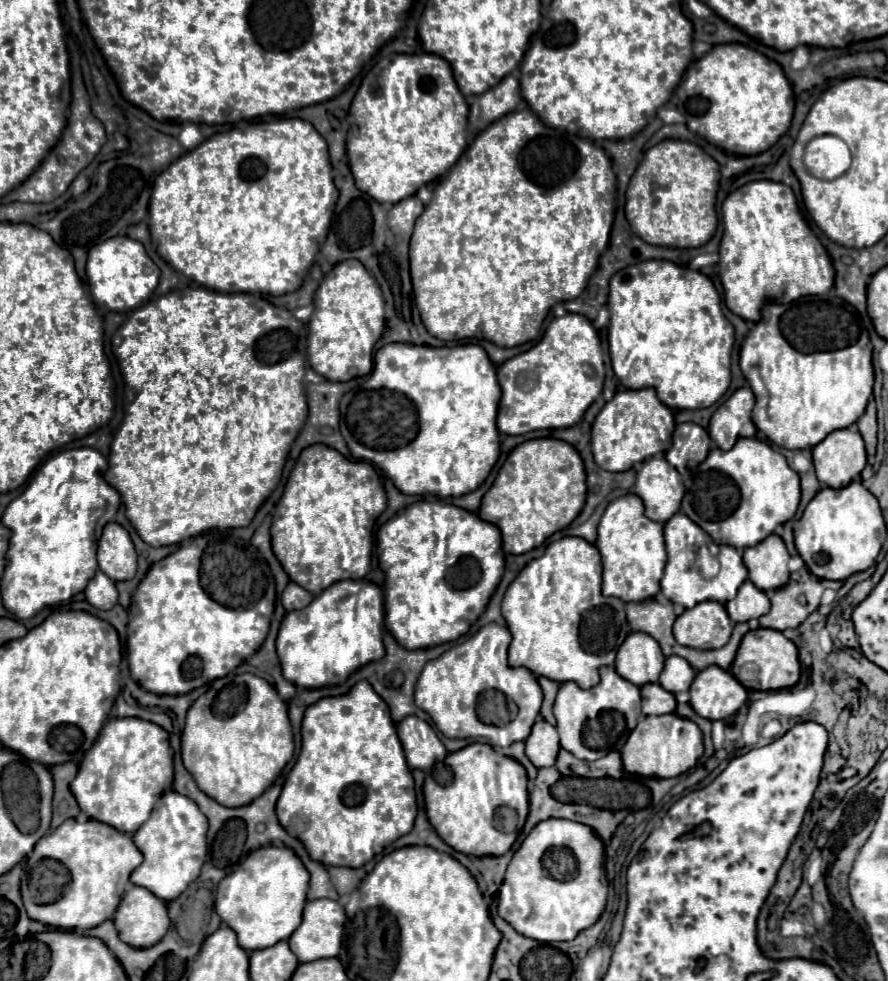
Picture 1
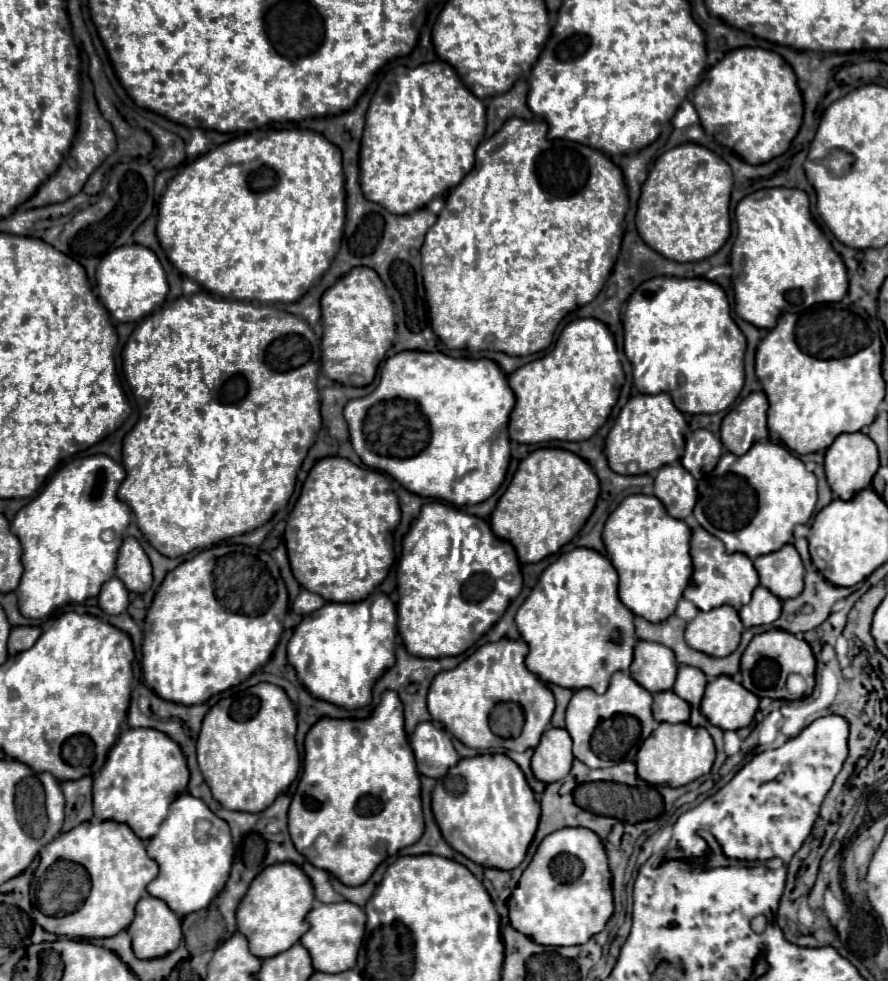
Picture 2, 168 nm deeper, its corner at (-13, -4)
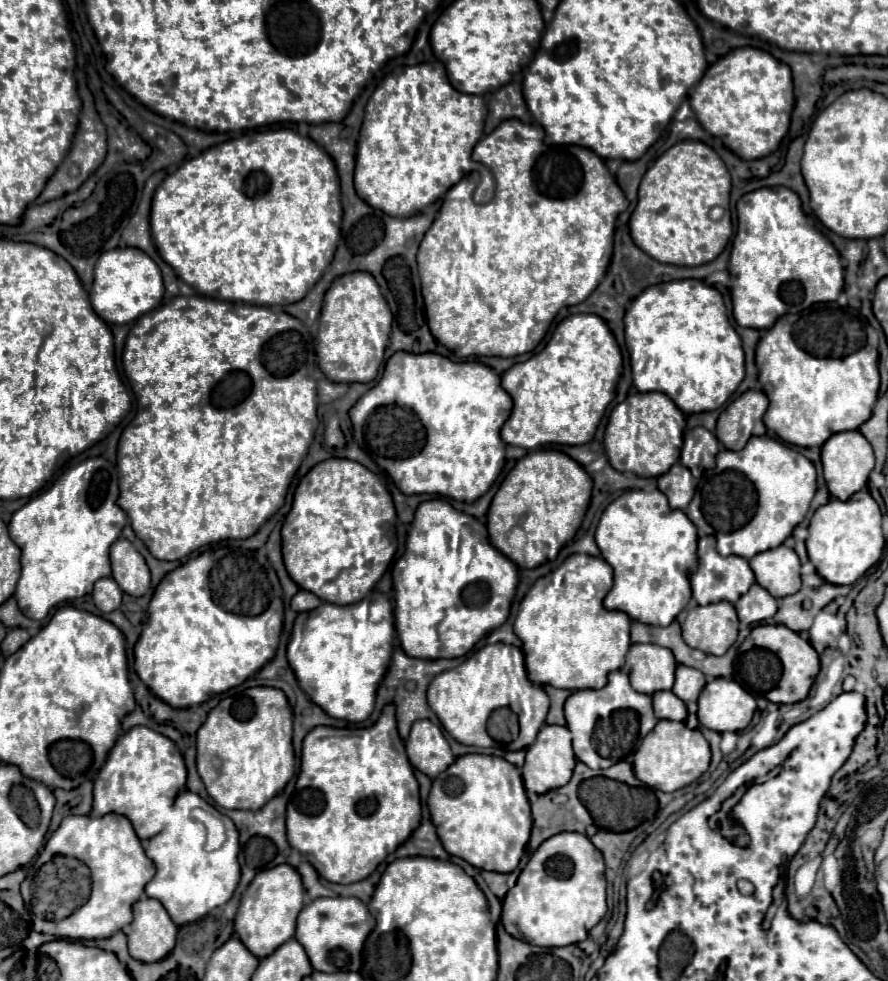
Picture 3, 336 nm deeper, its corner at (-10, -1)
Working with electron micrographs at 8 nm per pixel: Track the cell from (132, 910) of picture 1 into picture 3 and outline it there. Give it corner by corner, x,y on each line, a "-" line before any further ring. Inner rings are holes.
151,897
133,903
133,921
123,931
129,939
131,957
143,963
167,957
177,939
177,925
171,921
165,907

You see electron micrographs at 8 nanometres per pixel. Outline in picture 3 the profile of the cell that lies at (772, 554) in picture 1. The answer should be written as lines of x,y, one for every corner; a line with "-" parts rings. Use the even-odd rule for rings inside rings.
779,545
775,549
757,553
749,565
757,577
757,583
777,599
793,595
801,589
799,557
791,547

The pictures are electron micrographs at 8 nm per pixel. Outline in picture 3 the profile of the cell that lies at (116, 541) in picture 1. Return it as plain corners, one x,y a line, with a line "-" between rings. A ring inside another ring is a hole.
125,537
117,539
115,545
111,545
111,567
113,579
125,593
141,597
149,591
149,567
143,555

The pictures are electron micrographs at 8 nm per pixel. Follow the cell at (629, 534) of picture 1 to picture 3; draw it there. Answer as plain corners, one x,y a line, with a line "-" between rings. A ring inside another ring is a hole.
627,491
601,515
595,541
601,557
613,567
615,583
605,597
607,609
625,611
631,619
667,627
691,599
689,571
697,569
697,529
679,509
669,509
659,491

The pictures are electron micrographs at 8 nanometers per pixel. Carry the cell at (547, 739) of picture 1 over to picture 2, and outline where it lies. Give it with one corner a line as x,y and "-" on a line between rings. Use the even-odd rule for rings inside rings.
548,728
540,744
534,748
532,772
544,782
552,784
562,780
572,768
572,738
564,728

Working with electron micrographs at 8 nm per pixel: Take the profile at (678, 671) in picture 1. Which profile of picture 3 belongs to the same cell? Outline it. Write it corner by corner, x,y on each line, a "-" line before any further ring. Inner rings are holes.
679,665
677,671
675,671
675,685
673,685
673,693
685,701
685,703
691,703
691,701
697,701
703,685
705,685
705,677
703,673
699,673
697,669
691,669
691,667
685,667
685,665

